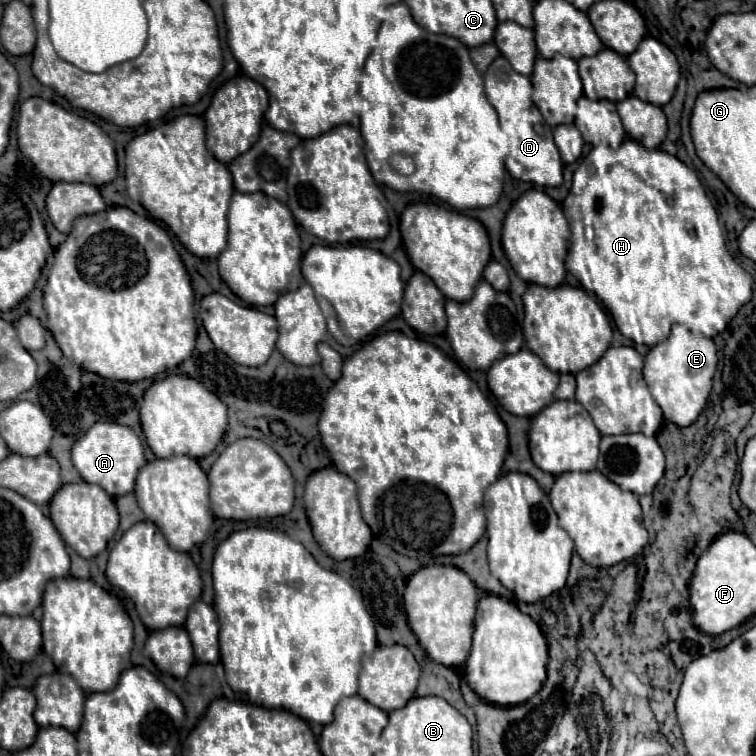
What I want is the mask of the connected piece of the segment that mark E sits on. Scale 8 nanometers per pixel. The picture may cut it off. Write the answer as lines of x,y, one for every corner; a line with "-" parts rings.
673,326
671,336
649,350
645,356
643,378
653,400
661,406
663,416
679,428
691,426
703,412
717,372
717,348
711,338
695,334
683,326

